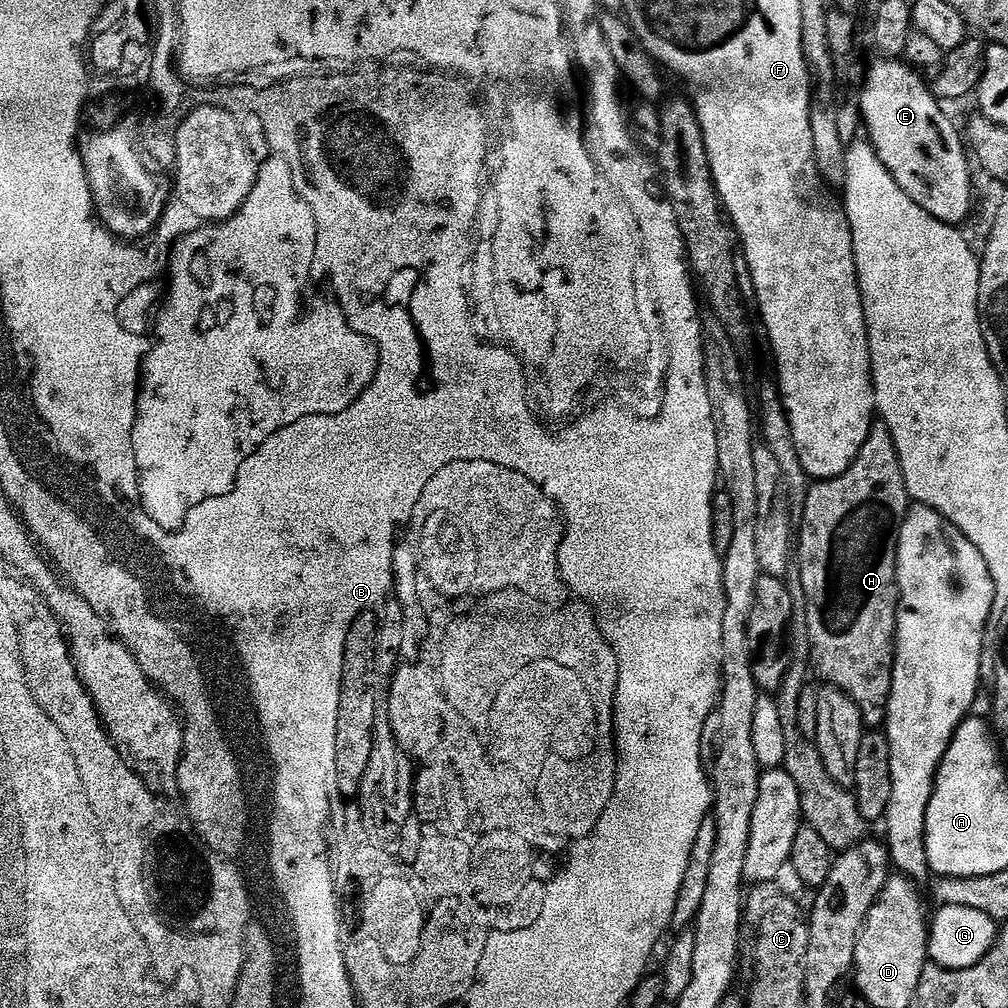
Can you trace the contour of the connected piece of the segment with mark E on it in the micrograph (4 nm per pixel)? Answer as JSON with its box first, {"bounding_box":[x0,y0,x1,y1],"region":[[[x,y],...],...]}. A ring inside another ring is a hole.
{"bounding_box":[859,58,972,226],"region":[[[876,58],[872,68],[870,64],[867,69],[859,93],[862,124],[882,166],[894,174],[894,182],[898,182],[898,186],[902,186],[926,214],[944,224],[960,226],[972,212],[970,156],[961,129],[959,132],[951,118],[936,109],[938,101],[929,85],[920,81],[920,76],[921,73],[909,67],[903,59]]]}

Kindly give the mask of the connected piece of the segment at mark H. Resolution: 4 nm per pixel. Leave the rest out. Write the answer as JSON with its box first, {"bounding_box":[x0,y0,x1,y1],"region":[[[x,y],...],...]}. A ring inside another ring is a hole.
{"bounding_box":[798,423,910,730],"region":[[[873,423],[870,434],[858,454],[858,458],[842,474],[833,480],[817,480],[808,489],[808,497],[804,499],[802,511],[804,521],[798,524],[798,564],[800,569],[798,575],[802,582],[804,601],[806,602],[806,618],[808,619],[808,643],[812,645],[811,663],[814,665],[814,672],[824,679],[825,685],[840,688],[852,699],[858,707],[869,729],[876,730],[885,723],[888,715],[888,703],[892,693],[892,671],[896,661],[896,609],[900,607],[900,587],[896,577],[896,551],[898,550],[898,538],[900,527],[906,518],[910,507],[910,497],[906,490],[906,478],[902,474],[902,466],[898,458],[898,450],[894,446],[894,438],[884,423]]]}

